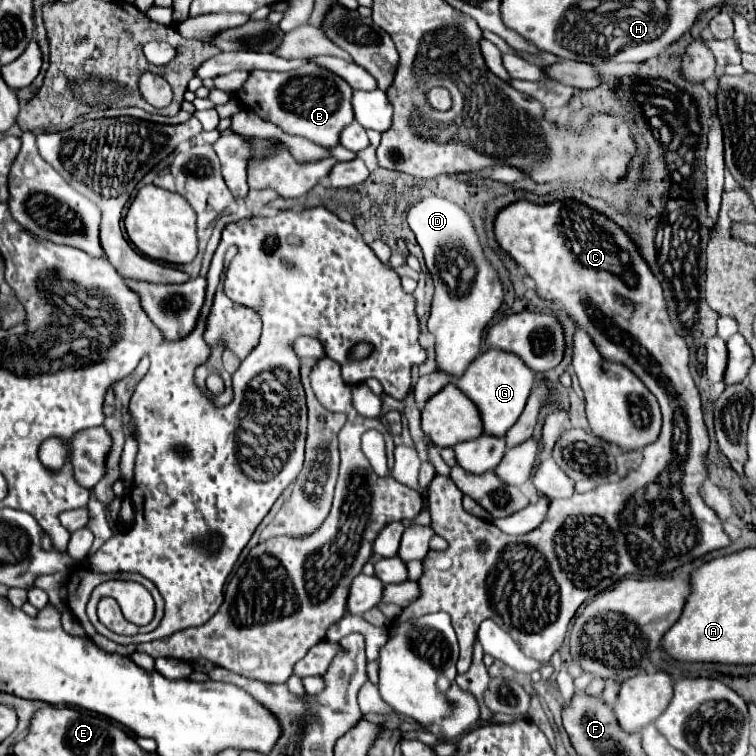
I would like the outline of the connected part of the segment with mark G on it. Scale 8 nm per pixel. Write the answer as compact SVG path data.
M487 350L469 364L463 376L457 378L455 386L477 404L483 418L485 434L505 436L505 432L521 416L527 398L531 394L533 382L535 382L535 372L519 356L505 350Z

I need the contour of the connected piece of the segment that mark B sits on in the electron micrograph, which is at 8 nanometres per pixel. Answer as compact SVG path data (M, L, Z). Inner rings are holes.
M313 62L289 72L251 72L237 96L247 108L251 108L263 120L279 126L283 132L305 136L311 142L327 148L337 146L341 130L353 122L353 88L341 76Z

